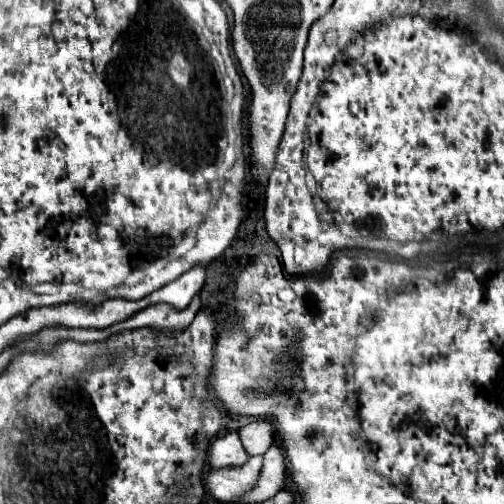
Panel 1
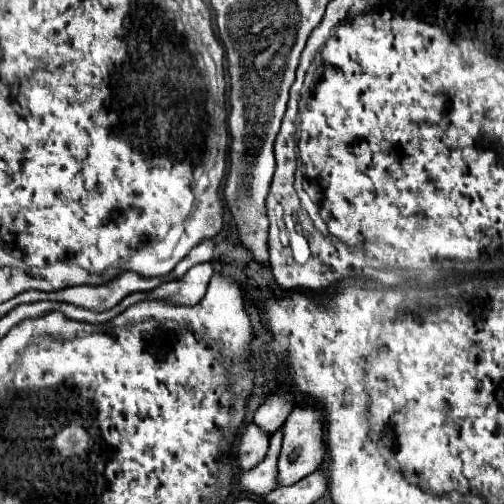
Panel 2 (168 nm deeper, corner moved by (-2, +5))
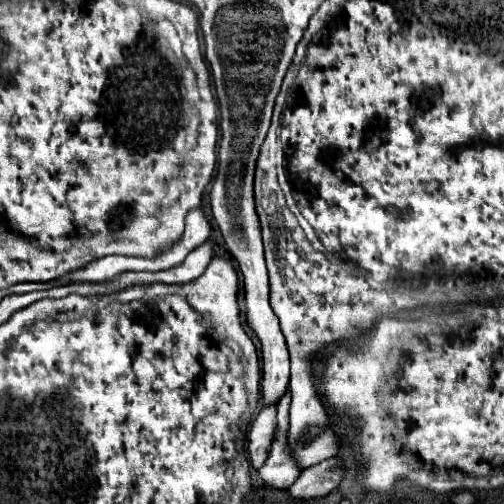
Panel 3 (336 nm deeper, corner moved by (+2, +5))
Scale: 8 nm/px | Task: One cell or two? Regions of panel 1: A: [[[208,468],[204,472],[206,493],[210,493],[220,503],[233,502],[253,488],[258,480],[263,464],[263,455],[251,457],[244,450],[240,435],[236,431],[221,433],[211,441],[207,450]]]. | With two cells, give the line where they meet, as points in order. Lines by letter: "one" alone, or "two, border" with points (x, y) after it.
A: two, border (251, 458), (240, 465), (208, 467)

